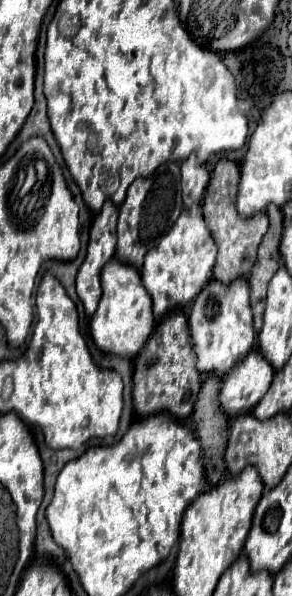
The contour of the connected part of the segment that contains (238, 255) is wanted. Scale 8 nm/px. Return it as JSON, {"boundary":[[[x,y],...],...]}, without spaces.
{"boundary":[[[221,159],[213,169],[209,187],[205,191],[203,207],[201,207],[207,229],[211,231],[213,239],[219,247],[217,263],[213,269],[213,279],[217,279],[223,285],[229,285],[231,281],[249,275],[249,271],[257,259],[257,247],[269,229],[269,219],[265,213],[257,213],[255,217],[249,217],[249,219],[241,217],[237,213],[237,207],[235,207],[237,187],[239,187],[239,165],[229,159]]]}

